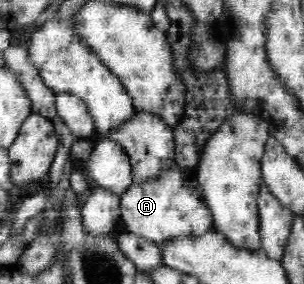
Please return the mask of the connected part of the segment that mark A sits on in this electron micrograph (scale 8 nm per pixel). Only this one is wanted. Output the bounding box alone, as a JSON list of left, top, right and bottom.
[121,167,214,244]

